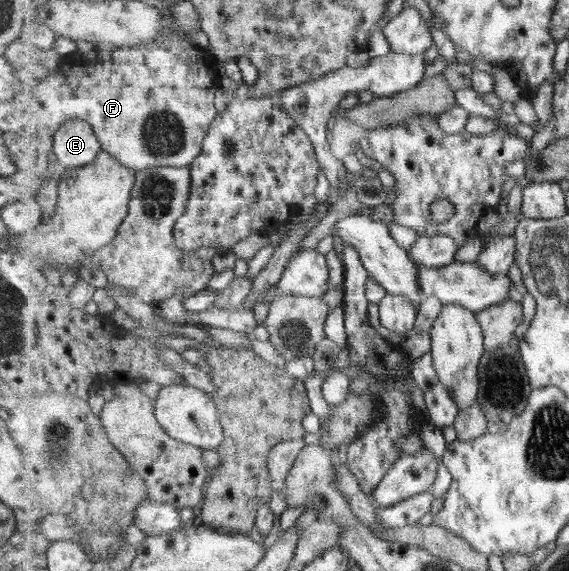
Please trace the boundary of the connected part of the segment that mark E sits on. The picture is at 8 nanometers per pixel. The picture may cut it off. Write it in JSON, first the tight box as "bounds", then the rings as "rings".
{"bounds":[53,119,102,169],"rings":[[[73,119],[56,132],[53,162],[60,169],[77,169],[94,162],[102,150],[93,127],[83,119]]]}

